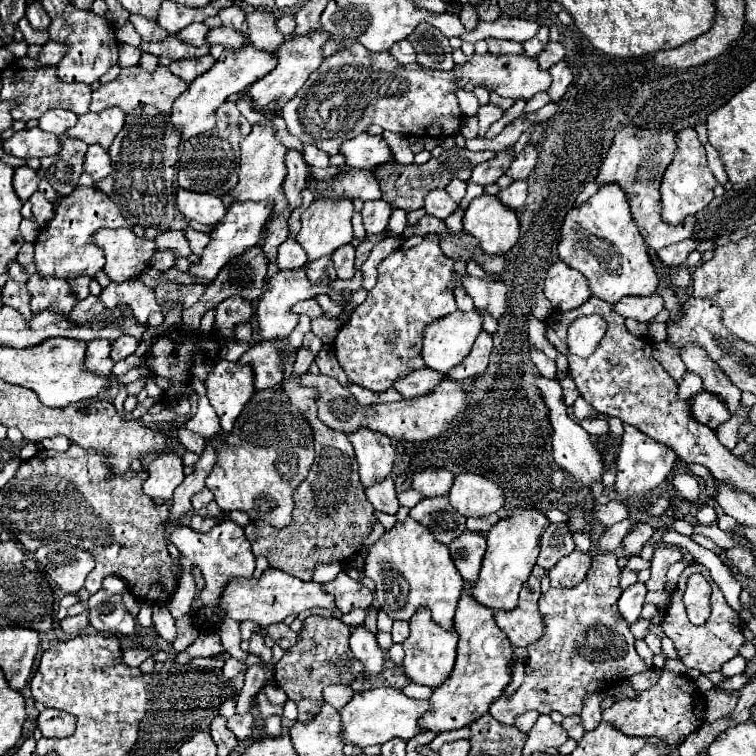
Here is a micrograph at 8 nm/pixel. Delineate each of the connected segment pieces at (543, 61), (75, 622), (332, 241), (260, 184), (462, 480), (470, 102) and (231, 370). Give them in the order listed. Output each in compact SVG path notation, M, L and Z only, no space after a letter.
M548 42L544 52L540 56L536 56L540 70L548 70L552 64L560 62L564 58L564 46L558 42Z
M88 610L82 612L82 614L78 614L78 616L68 616L68 618L64 618L64 620L60 622L60 626L62 626L62 630L64 630L68 636L74 636L74 634L82 632L84 628L90 626Z
M314 200L302 214L302 230L296 236L296 242L306 250L308 254L308 262L302 266L302 270L306 270L314 260L322 258L322 256L332 256L340 246L350 244L354 234L352 234L352 218L354 206L352 200Z
M252 126L252 132L240 142L240 180L230 192L226 192L226 196L230 196L234 202L272 202L272 216L268 220L272 222L288 208L288 200L282 190L286 178L284 154L286 146L274 138L270 126Z
M462 472L456 476L448 498L450 504L466 518L482 518L498 512L504 506L502 488L498 488L498 484L494 484L492 480L470 472Z
M458 90L456 96L458 96L458 100L460 100L460 108L462 108L462 112L464 112L466 116L476 116L478 106L480 106L478 100L476 100L476 96L474 96L472 92L464 92L464 90Z
M218 360L206 380L208 400L224 432L232 432L236 418L254 396L254 370L248 364Z

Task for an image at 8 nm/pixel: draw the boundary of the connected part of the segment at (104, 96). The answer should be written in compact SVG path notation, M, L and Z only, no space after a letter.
M130 66L130 68L124 68L118 78L110 84L104 84L100 86L98 90L94 90L92 94L92 104L90 104L90 112L100 112L104 108L110 108L110 106L118 106L120 110L124 110L126 114L130 110L136 110L136 108L144 108L146 104L150 106L156 106L158 112L169 114L171 112L172 105L176 98L178 98L188 87L188 84L182 82L180 78L176 78L167 67L158 67L152 74L140 68L140 66Z

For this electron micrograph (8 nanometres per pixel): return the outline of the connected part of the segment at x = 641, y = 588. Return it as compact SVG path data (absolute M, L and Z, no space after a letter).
M636 582L632 586L628 586L620 600L618 600L618 610L622 614L622 618L628 622L628 624L634 624L636 620L640 620L640 610L642 610L642 604L644 604L644 596L646 596L646 586L642 582Z

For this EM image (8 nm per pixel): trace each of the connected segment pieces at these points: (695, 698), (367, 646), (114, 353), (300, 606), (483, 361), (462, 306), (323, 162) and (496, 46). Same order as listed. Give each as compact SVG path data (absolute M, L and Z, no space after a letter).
M662 670L662 676L656 686L650 690L638 692L638 698L614 702L612 708L602 712L602 722L612 724L626 736L656 736L668 740L668 744L676 744L680 736L688 736L702 726L704 718L704 696L698 686L688 676L678 676L674 672Z
M354 626L350 636L350 648L354 656L364 664L366 674L380 674L384 670L384 652L376 644L376 636L364 626Z
M128 334L112 340L112 342L110 342L110 346L112 346L112 350L110 350L110 360L112 360L112 362L118 362L118 360L124 360L126 356L134 354L136 344L138 344L136 338L132 338L132 336L128 336Z
M268 568L258 580L256 578L250 578L250 580L234 578L222 594L222 608L226 610L226 616L232 620L238 620L238 622L254 620L260 626L268 626L272 622L282 622L290 614L300 614L312 608L336 610L336 600L318 582L304 582L278 568Z
M480 332L470 354L464 358L462 364L458 364L456 368L450 370L450 378L454 380L466 380L466 378L472 378L472 376L478 376L486 370L488 366L488 356L492 352L492 336L488 332Z
M456 288L456 306L458 306L458 310L462 310L462 312L474 310L474 302L472 302L472 298L466 294L464 288Z
M306 144L306 146L304 146L304 160L306 160L308 166L326 168L326 166L330 166L328 158L330 158L330 156L328 156L326 152L322 152L320 148L316 148L316 146L312 146L312 144Z
M488 38L488 52L490 54L522 54L522 44L520 42L510 42L510 40L496 40Z

